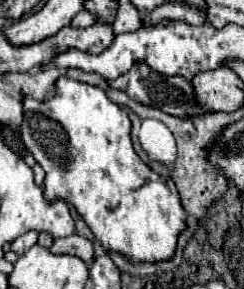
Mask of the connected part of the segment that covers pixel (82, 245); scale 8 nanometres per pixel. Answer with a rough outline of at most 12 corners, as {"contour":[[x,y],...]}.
{"contour":[[79,234],[55,240],[49,252],[93,260],[93,246]]}

